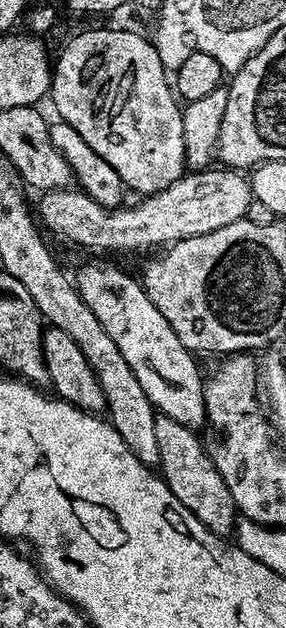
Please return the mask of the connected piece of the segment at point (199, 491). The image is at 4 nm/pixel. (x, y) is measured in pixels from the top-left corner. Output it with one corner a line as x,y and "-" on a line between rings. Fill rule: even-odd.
157,414
154,421
154,433
158,433
158,449
160,450
160,467
166,490
174,493
206,529
210,529
221,537
233,534
238,522
238,512
234,505
234,497
230,497
230,489
226,481
222,481
222,473
212,464
205,444
195,430
186,425
178,425
170,417

